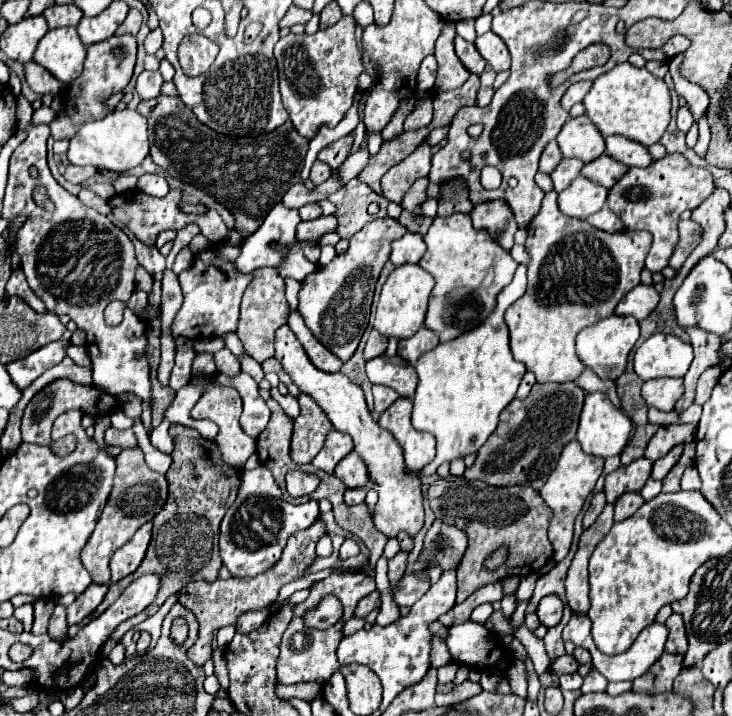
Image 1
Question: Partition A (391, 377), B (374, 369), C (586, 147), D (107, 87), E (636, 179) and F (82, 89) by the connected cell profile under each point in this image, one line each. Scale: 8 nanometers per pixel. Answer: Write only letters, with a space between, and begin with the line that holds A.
A B
C
D F
E

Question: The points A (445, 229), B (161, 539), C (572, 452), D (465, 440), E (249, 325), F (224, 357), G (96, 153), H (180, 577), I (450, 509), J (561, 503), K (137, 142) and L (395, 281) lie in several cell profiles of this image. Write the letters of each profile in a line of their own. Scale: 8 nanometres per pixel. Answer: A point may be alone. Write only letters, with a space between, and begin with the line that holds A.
A
B H
C J
D
E
F
G K
I
L

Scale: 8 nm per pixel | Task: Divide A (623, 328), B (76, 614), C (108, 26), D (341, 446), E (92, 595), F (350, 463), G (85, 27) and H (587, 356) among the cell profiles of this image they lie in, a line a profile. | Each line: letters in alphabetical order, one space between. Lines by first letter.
A H
B E
C G
D
F

